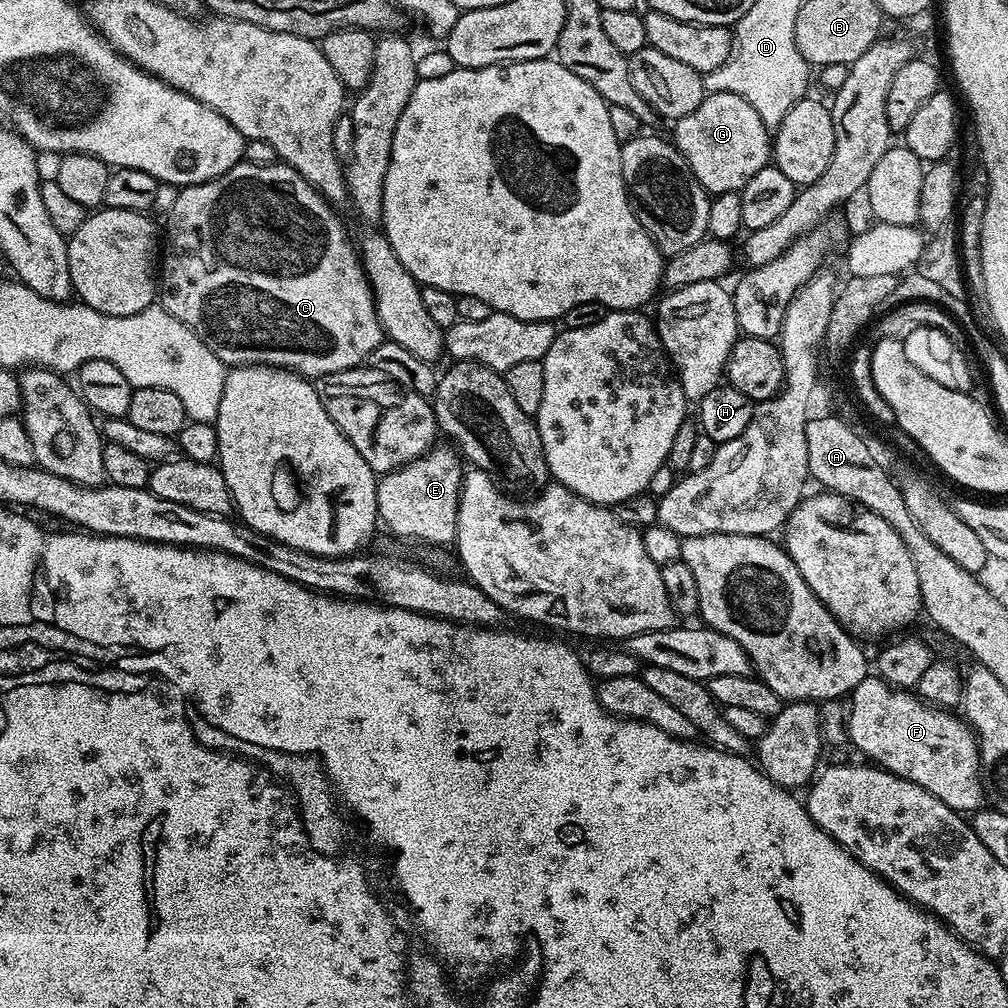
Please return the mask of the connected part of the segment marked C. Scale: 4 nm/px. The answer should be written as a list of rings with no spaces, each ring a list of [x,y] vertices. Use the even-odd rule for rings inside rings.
[[[241,162],[241,163],[238,163],[238,164],[236,164],[236,165],[234,165],[234,166],[233,166],[233,168],[231,168],[231,169],[230,169],[230,170],[226,170],[226,174],[222,174],[222,175],[221,175],[221,176],[219,176],[219,177],[218,177],[218,178],[214,178],[214,179],[213,179],[213,180],[207,180],[207,181],[206,181],[206,182],[202,182],[202,183],[201,183],[201,184],[189,184],[189,185],[187,185],[187,186],[184,186],[184,187],[181,187],[181,188],[180,188],[180,189],[179,189],[179,191],[177,191],[177,193],[176,193],[176,201],[175,201],[175,202],[174,202],[174,206],[173,206],[173,207],[172,207],[172,208],[171,208],[171,210],[170,210],[170,211],[169,211],[169,212],[167,212],[167,214],[166,214],[166,220],[168,220],[168,240],[167,240],[167,236],[166,236],[166,243],[165,243],[165,244],[164,244],[164,245],[163,245],[163,248],[162,248],[162,259],[161,259],[161,260],[160,260],[160,261],[159,261],[159,264],[158,264],[158,304],[159,304],[159,307],[161,307],[161,308],[164,308],[164,309],[165,309],[165,310],[166,310],[166,311],[167,311],[167,312],[168,312],[168,313],[169,313],[169,314],[170,314],[170,315],[172,315],[172,316],[173,316],[173,317],[174,317],[174,318],[178,318],[178,322],[182,322],[182,323],[183,323],[183,324],[184,324],[184,325],[185,325],[185,326],[186,326],[186,327],[188,327],[188,328],[189,328],[189,329],[190,329],[190,330],[194,330],[194,334],[198,334],[198,338],[202,338],[202,342],[206,342],[206,346],[210,346],[210,350],[214,350],[214,354],[215,354],[215,355],[216,355],[216,357],[217,357],[217,358],[218,358],[218,359],[220,359],[220,360],[221,360],[221,361],[222,361],[222,363],[223,363],[223,364],[225,364],[225,365],[226,365],[226,366],[239,366],[239,365],[241,365],[241,364],[265,364],[265,365],[266,365],[266,366],[270,366],[270,367],[271,367],[271,368],[286,368],[286,369],[288,369],[288,371],[290,371],[290,372],[297,372],[297,373],[298,373],[298,375],[299,375],[299,376],[303,376],[303,377],[305,377],[305,378],[319,378],[319,377],[322,377],[322,376],[329,376],[329,375],[330,375],[330,374],[334,374],[334,373],[335,373],[335,372],[341,372],[341,371],[342,371],[342,370],[346,370],[346,369],[347,369],[347,368],[359,368],[359,367],[361,367],[361,365],[363,365],[363,364],[364,364],[364,363],[365,363],[365,361],[367,361],[367,358],[368,358],[368,355],[369,355],[369,354],[370,354],[370,353],[371,353],[371,352],[373,352],[373,350],[374,350],[374,349],[375,349],[375,348],[376,348],[376,347],[377,347],[377,346],[378,346],[378,345],[380,345],[380,344],[383,344],[383,343],[384,343],[384,341],[385,341],[385,339],[386,339],[386,337],[385,337],[385,334],[384,334],[384,328],[383,328],[383,327],[382,327],[382,325],[380,325],[380,319],[379,319],[379,318],[378,318],[378,314],[377,314],[377,313],[376,313],[376,300],[375,300],[375,298],[374,298],[374,297],[372,297],[372,285],[371,285],[371,284],[369,284],[369,283],[368,283],[368,275],[366,275],[366,273],[364,273],[364,265],[363,265],[363,264],[361,264],[361,263],[360,263],[360,257],[359,257],[359,255],[358,255],[358,248],[357,248],[357,245],[356,245],[356,244],[355,244],[355,243],[354,243],[354,240],[351,240],[351,238],[350,238],[350,237],[348,237],[348,232],[347,232],[347,230],[346,230],[346,229],[344,229],[344,224],[343,224],[343,222],[342,222],[342,221],[340,221],[340,216],[339,216],[339,214],[338,214],[338,213],[336,213],[336,212],[339,212],[339,211],[337,211],[337,209],[336,209],[336,208],[335,208],[335,207],[333,207],[333,205],[331,205],[331,204],[329,204],[329,203],[328,203],[328,201],[327,201],[327,200],[325,200],[325,199],[324,199],[324,195],[323,195],[323,194],[322,194],[322,193],[320,193],[320,192],[319,192],[319,191],[318,191],[318,189],[316,189],[316,188],[315,188],[315,187],[314,187],[314,186],[310,186],[310,182],[306,182],[306,178],[302,178],[302,174],[298,174],[298,170],[294,170],[294,169],[293,169],[293,168],[292,168],[292,167],[290,167],[290,166],[289,166],[289,164],[285,164],[285,163],[283,163],[283,162],[277,162],[277,163],[274,163],[274,164],[249,164],[249,163],[247,163],[247,162]]]

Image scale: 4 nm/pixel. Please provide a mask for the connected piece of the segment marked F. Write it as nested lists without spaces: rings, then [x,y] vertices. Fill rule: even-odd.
[[[870,674],[850,693],[846,723],[850,744],[869,756],[864,758],[873,765],[930,790],[934,798],[961,814],[985,807],[976,733],[955,711],[937,708],[903,688],[889,688],[885,680]]]

